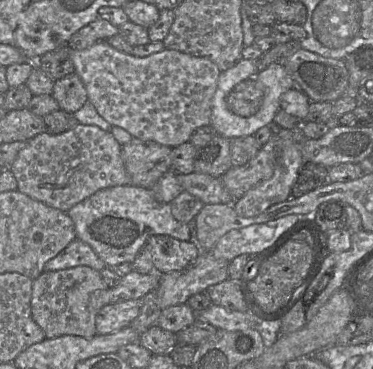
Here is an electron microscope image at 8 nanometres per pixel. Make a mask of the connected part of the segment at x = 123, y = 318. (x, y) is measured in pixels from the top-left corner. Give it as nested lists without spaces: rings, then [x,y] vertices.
[[[143,298],[103,306],[96,315],[97,335],[111,334],[130,326],[139,315],[142,305]]]

